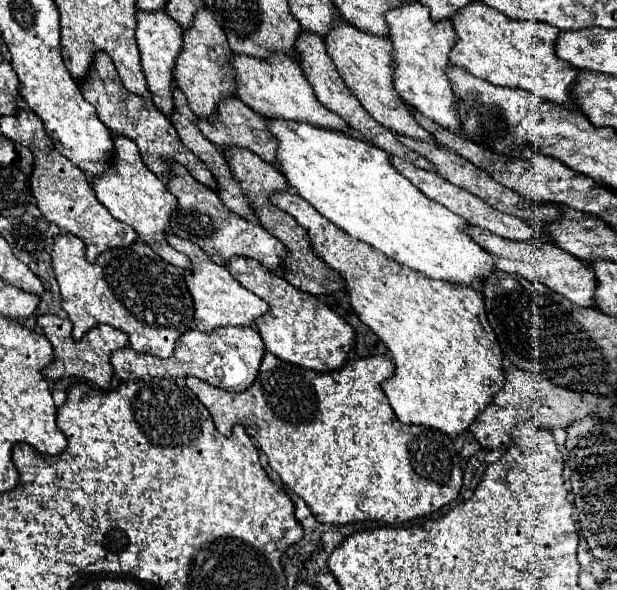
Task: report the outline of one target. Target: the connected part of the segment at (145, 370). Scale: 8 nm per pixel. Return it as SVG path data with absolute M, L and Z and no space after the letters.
M218 327L210 333L188 329L186 333L182 333L182 337L178 337L174 355L168 359L158 359L148 353L136 353L130 347L122 347L112 353L110 365L114 367L116 375L122 381L142 379L144 375L154 375L154 377L192 375L226 391L242 391L254 383L262 357L264 357L264 343L254 327Z

